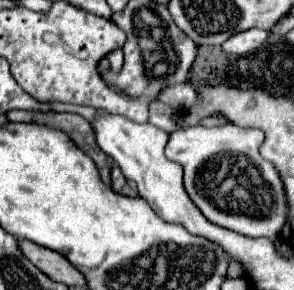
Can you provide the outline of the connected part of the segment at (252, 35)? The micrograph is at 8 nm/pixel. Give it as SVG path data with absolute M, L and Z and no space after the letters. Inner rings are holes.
M251 28L245 32L239 32L237 36L231 36L229 40L225 40L225 44L221 46L227 54L247 54L257 50L265 40L267 40L269 32L267 30L259 30L259 28Z

